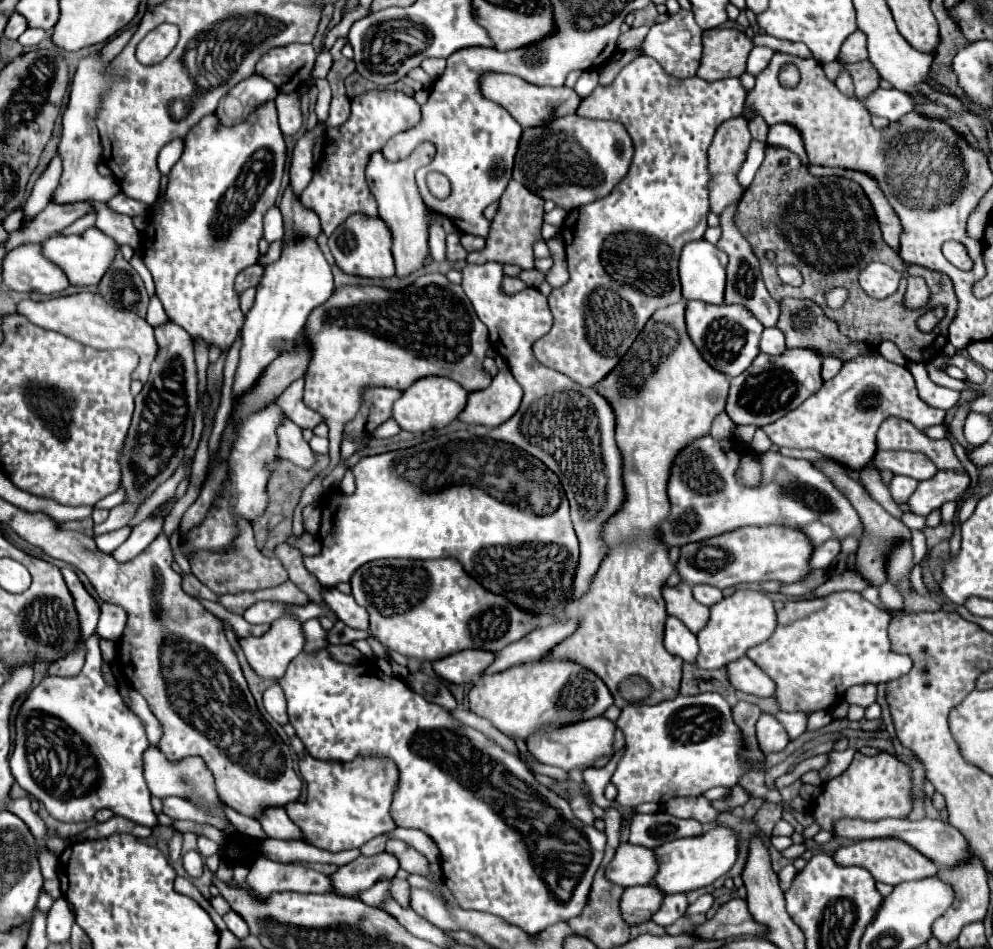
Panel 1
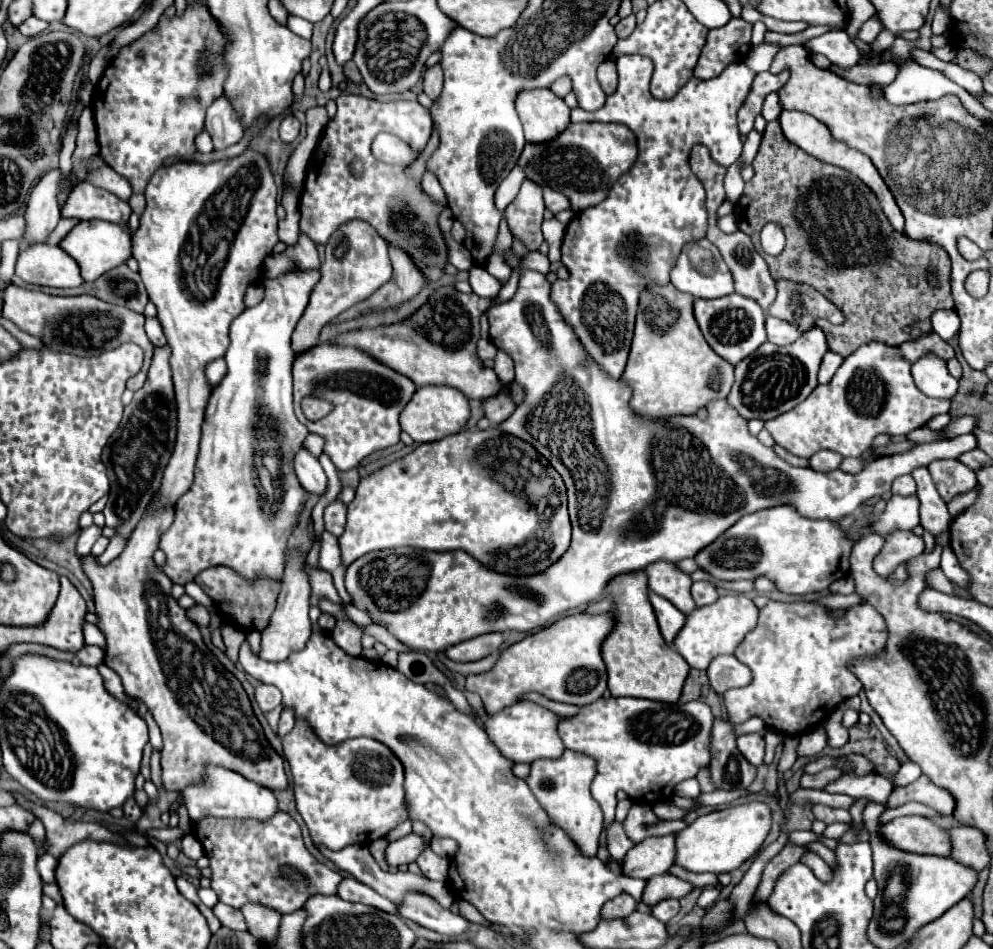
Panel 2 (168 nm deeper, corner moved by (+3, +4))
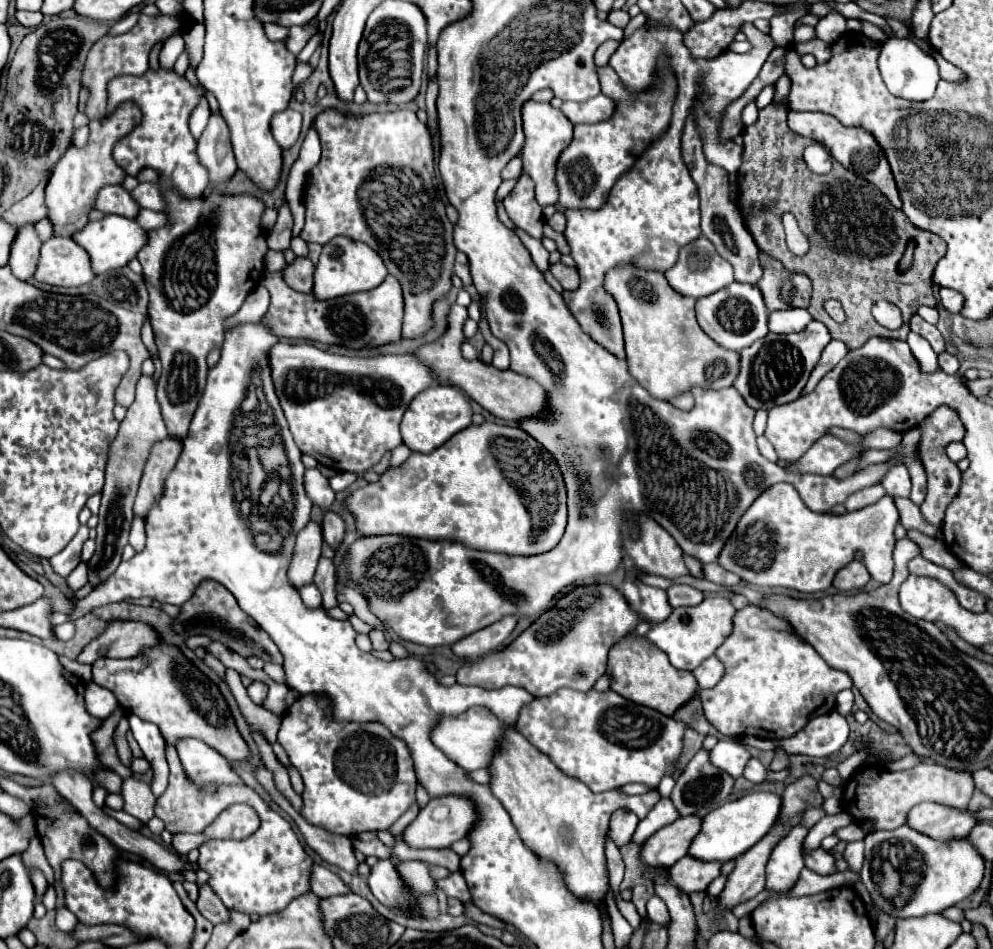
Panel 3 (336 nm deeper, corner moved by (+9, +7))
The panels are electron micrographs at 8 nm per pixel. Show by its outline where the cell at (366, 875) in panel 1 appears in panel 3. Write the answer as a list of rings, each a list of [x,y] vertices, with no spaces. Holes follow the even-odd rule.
[[[449,795],[445,799],[431,799],[427,807],[419,811],[417,819],[403,831],[403,841],[411,849],[449,847],[453,841],[463,839],[469,833],[473,819],[477,819],[477,815],[473,815],[473,803],[469,803],[469,799],[457,799],[457,795]]]

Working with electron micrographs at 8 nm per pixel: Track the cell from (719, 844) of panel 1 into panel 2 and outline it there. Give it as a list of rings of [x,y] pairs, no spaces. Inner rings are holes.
[[[747,802],[711,814],[699,816],[693,824],[677,834],[675,864],[691,872],[733,872],[745,860],[755,856],[771,830],[771,808],[765,802]]]

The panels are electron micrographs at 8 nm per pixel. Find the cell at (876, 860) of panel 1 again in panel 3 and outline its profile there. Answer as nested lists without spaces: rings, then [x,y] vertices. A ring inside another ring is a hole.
[[[921,803],[907,813],[907,825],[915,831],[941,841],[965,839],[977,821],[959,809],[949,809],[937,803]]]

